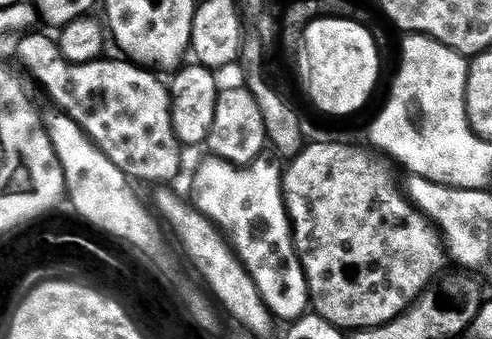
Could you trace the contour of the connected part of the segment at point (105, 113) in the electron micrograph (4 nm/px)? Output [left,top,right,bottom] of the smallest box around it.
[17,32,185,183]

